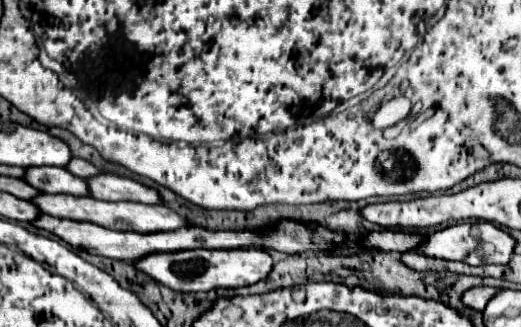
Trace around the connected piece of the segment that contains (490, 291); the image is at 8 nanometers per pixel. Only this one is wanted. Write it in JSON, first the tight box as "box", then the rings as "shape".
{"box":[464,287,502,311],"shape":[[[474,287],[474,289],[468,289],[468,293],[464,293],[464,305],[482,311],[484,305],[488,305],[492,295],[498,293],[498,291],[502,291],[502,289],[494,289],[494,287]]]}

